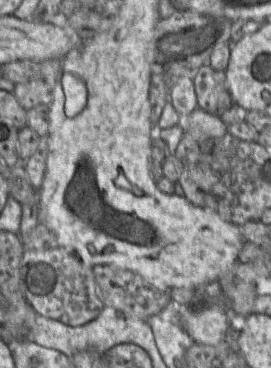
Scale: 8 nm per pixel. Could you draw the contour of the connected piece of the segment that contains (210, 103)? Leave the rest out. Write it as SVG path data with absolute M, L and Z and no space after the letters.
M205 64L199 68L193 82L198 107L216 114L220 96L228 91L225 71L217 71Z

